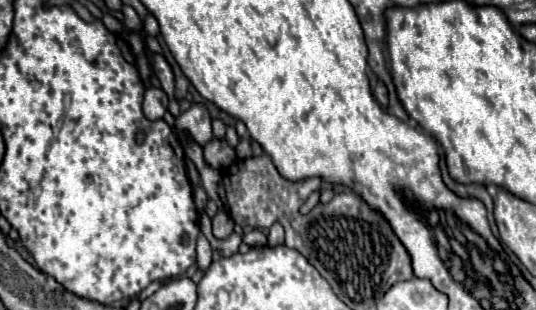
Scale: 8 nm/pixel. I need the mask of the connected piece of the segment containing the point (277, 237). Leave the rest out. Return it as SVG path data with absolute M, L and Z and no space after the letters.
M276 222L270 230L268 230L268 246L282 246L284 244L284 230L282 226Z

